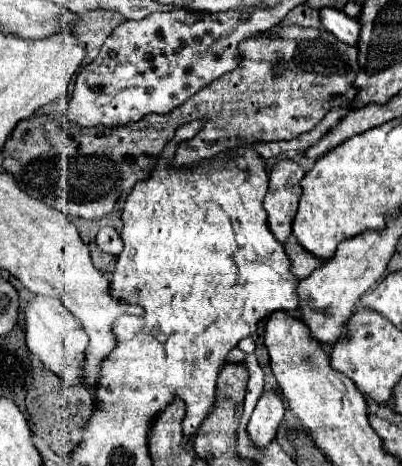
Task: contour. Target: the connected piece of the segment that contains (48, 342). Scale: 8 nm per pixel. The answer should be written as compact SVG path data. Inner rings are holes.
M34 294L32 300L24 308L24 324L26 324L26 344L30 352L34 352L46 368L56 372L66 386L84 382L82 372L82 352L86 348L88 336L82 332L78 318L74 318L58 298Z

